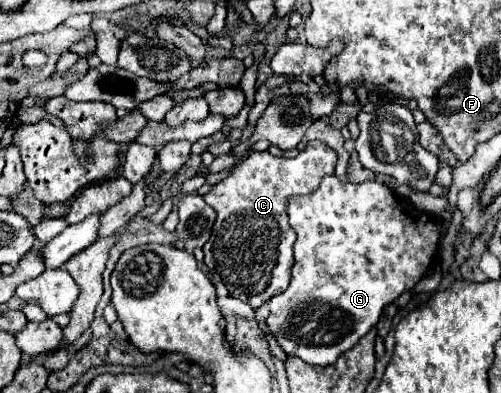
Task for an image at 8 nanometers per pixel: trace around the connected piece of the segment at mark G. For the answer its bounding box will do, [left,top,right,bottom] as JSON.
[267,175,441,365]

